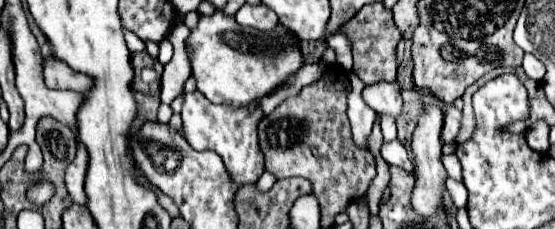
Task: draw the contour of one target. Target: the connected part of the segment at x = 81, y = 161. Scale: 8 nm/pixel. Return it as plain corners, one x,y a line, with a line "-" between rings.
79,144
75,160
67,166
67,172
65,172
67,192
69,192
71,200
77,202
77,204
85,204
87,202
87,196
85,196
85,190
83,190
85,172
87,172
87,150

